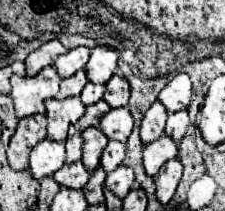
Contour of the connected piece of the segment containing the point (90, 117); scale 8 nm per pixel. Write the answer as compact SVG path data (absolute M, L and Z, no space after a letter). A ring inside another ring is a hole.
M104 100L88 106L88 108L86 108L86 114L76 122L76 128L78 128L78 130L86 130L86 128L90 128L90 126L98 126L98 124L100 124L100 118L102 118L108 110L110 110L110 106L108 106Z

